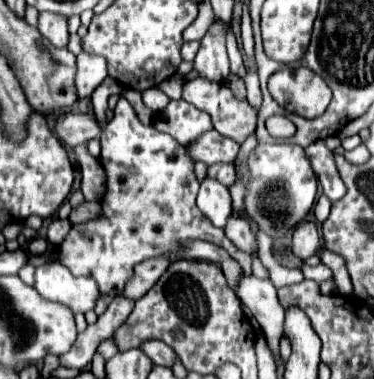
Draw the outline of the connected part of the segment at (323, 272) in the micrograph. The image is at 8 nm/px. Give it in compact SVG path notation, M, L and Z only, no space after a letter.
M302 264L302 272L304 272L304 278L308 280L314 280L314 282L322 282L322 280L328 280L332 276L332 270L324 264L320 266L310 266L310 264Z

